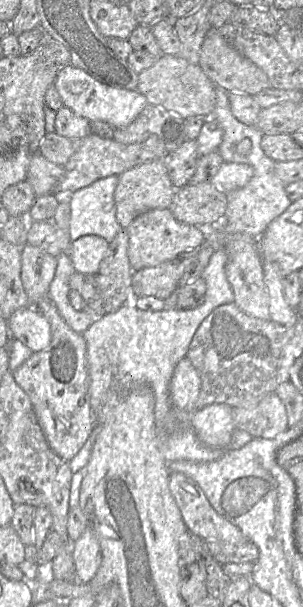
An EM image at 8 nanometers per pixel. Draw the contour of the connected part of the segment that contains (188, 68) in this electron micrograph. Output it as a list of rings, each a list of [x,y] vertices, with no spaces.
[[[164,54],[138,76],[137,91],[146,97],[149,104],[163,106],[184,119],[212,117],[216,106],[216,85],[198,64],[191,64],[179,55]]]

